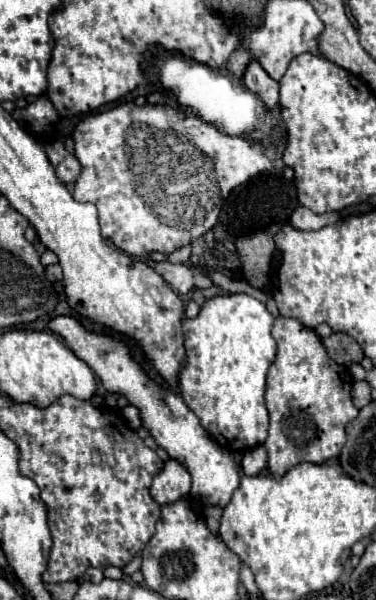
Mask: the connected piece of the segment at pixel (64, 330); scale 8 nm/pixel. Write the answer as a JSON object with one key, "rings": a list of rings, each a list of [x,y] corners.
{"rings":[[[71,315],[53,317],[47,321],[47,327],[55,335],[59,335],[63,343],[81,361],[85,361],[91,367],[91,371],[101,379],[107,391],[127,397],[127,401],[139,409],[143,427],[157,441],[157,445],[163,447],[169,453],[169,457],[181,461],[189,469],[193,477],[193,487],[191,487],[193,497],[199,497],[203,503],[215,503],[219,507],[225,507],[229,503],[233,491],[239,487],[239,469],[231,453],[209,437],[209,433],[201,427],[197,415],[185,405],[185,401],[177,391],[149,377],[149,373],[133,357],[129,337],[121,337],[117,333],[111,333],[109,329],[101,333],[91,331],[83,327],[77,317]]]}

